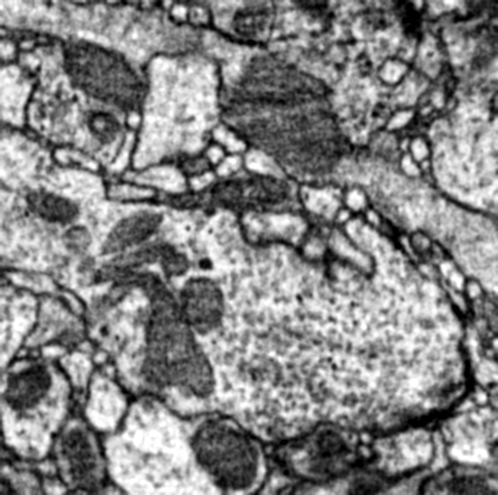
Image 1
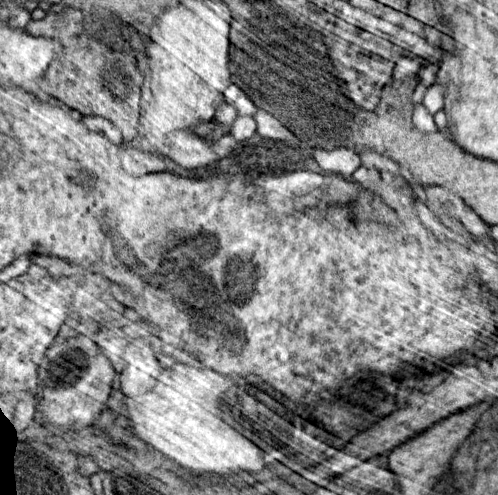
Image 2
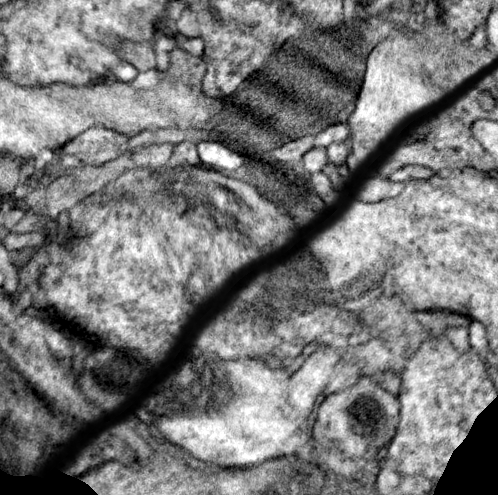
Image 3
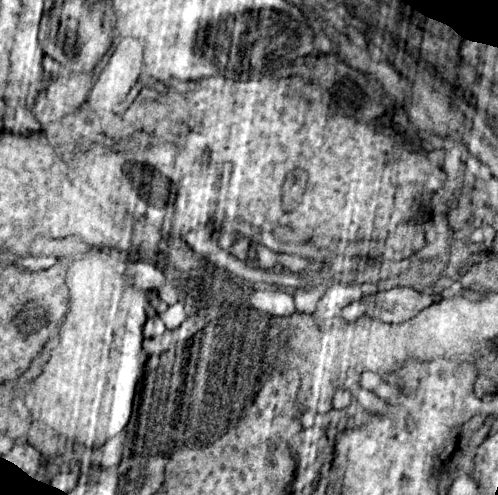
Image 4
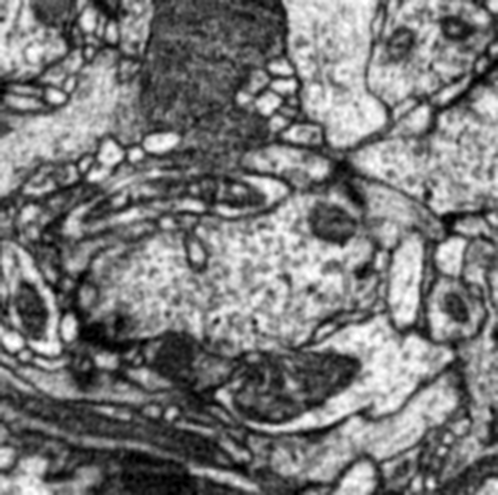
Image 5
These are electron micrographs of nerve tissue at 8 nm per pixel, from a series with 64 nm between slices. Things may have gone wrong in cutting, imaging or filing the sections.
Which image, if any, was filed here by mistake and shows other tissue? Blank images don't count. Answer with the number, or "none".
none

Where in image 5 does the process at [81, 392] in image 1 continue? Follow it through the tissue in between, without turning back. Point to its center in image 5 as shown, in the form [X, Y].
[448, 258]

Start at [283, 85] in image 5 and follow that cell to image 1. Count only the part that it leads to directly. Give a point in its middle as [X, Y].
[213, 152]

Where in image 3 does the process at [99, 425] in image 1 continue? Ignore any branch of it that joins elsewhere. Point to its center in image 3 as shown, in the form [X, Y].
[304, 386]

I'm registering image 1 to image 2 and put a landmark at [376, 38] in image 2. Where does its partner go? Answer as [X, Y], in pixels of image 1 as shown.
[375, 85]

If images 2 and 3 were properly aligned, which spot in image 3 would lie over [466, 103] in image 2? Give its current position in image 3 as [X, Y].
[106, 47]

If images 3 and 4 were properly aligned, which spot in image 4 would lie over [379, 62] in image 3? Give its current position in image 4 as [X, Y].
[117, 412]

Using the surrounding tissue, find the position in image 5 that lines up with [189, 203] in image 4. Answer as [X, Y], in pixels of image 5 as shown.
[288, 217]

